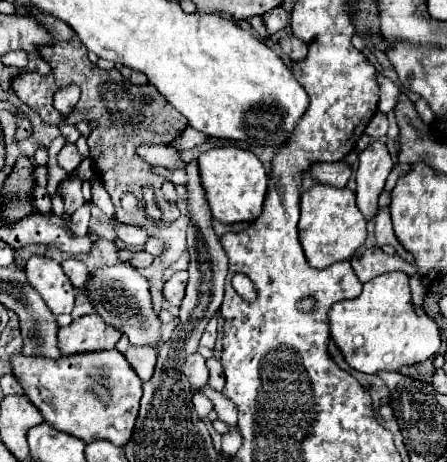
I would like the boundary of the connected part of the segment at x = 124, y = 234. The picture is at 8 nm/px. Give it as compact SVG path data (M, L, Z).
M118 223L114 225L114 231L116 231L116 237L130 245L130 247L138 247L138 245L144 245L146 239L150 237L150 233L142 227L134 227L134 225L126 225L126 223Z

